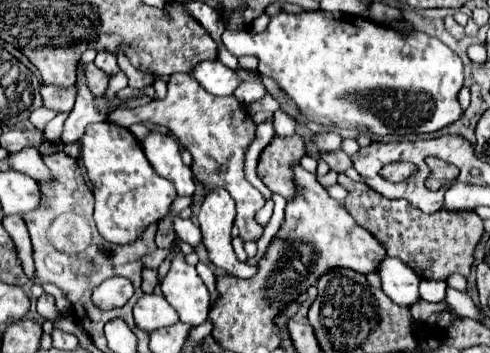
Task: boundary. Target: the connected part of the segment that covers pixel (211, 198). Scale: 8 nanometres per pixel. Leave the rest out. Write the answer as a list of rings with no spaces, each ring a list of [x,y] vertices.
[[[212,188],[198,212],[198,224],[204,236],[204,246],[210,252],[210,262],[236,278],[252,278],[258,268],[244,264],[232,250],[232,222],[236,216],[234,200],[224,188]]]

